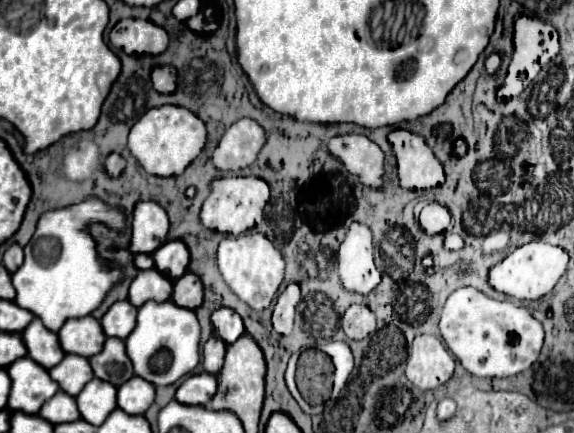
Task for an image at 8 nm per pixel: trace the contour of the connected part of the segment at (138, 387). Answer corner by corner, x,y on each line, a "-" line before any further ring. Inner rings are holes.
132,377
118,389
118,407
128,415
142,415
154,401
154,385

